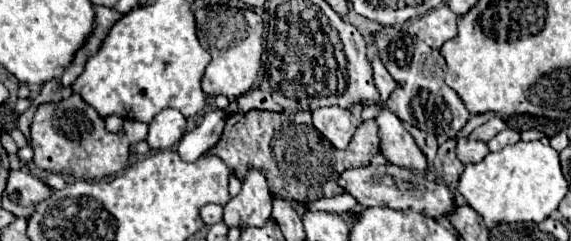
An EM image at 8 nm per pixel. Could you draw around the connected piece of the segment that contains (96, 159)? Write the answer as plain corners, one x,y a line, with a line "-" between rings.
79,94
37,106
31,124
31,148
35,152
33,162
37,168
71,174
77,180
101,180
113,176
129,162
129,148
123,144
121,136
107,132
105,120
93,106
85,104

